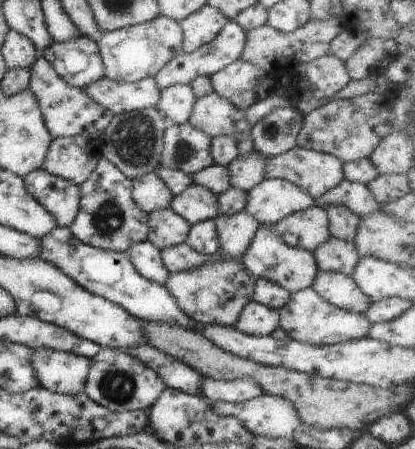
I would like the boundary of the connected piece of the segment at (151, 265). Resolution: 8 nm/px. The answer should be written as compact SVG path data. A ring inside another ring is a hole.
M149 240L131 243L131 247L125 251L125 254L139 275L159 285L167 283L170 272L163 263L160 249L157 249Z

